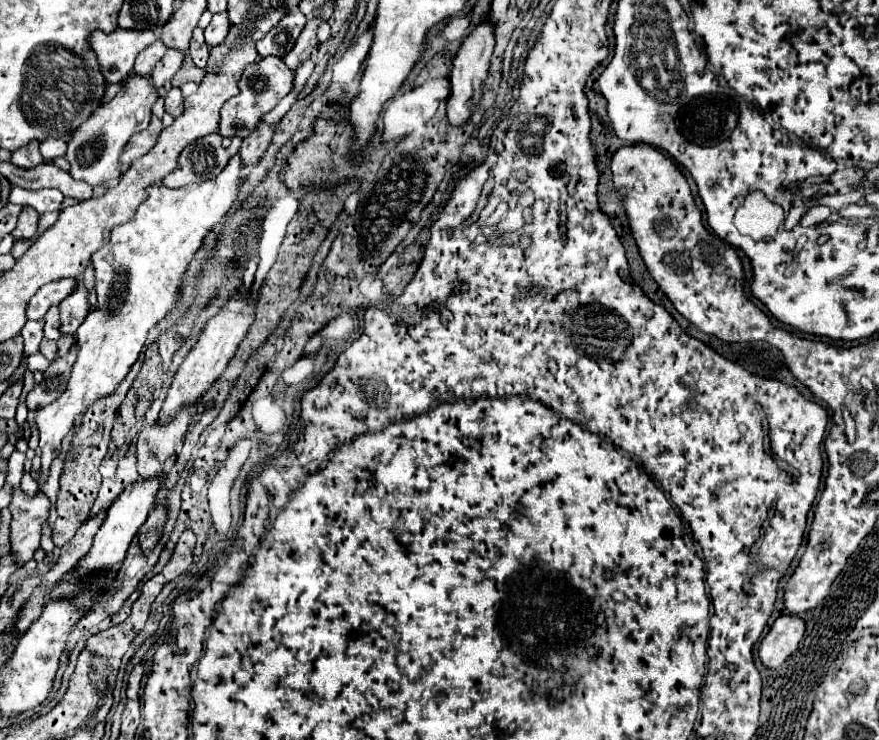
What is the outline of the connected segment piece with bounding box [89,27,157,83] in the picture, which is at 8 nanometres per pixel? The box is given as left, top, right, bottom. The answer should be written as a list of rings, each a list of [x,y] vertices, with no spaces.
[[[117,27],[117,31],[111,35],[95,31],[89,43],[103,67],[107,83],[119,83],[133,71],[133,63],[139,51],[155,43],[155,39],[157,35],[153,31],[125,31]]]

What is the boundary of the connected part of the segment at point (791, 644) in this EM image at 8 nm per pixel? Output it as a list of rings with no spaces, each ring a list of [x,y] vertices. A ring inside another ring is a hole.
[[[781,615],[759,645],[759,657],[765,667],[775,669],[799,647],[805,635],[805,621],[799,615]]]

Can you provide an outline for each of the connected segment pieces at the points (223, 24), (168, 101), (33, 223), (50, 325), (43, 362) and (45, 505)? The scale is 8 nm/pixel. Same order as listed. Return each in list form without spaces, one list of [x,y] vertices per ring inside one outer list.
[[[215,13],[213,15],[213,21],[205,29],[205,41],[207,41],[207,45],[209,47],[215,47],[215,45],[223,43],[223,39],[227,37],[227,31],[229,31],[227,13]]]
[[[173,87],[171,91],[167,91],[167,95],[165,95],[165,109],[173,117],[179,117],[183,113],[183,93],[181,93],[179,87]]]
[[[27,205],[27,207],[23,207],[23,215],[19,215],[19,223],[11,235],[15,241],[19,241],[19,239],[27,241],[37,235],[37,229],[39,229],[39,213]]]
[[[51,307],[45,315],[45,337],[47,339],[57,339],[59,337],[59,325],[61,325],[61,319],[59,319],[59,307]]]
[[[36,353],[27,358],[27,364],[29,370],[32,372],[35,371],[45,371],[49,366],[50,362],[41,354]]]
[[[21,487],[13,489],[11,503],[9,503],[9,511],[13,515],[13,519],[11,519],[11,551],[15,553],[19,567],[23,563],[27,563],[29,559],[33,559],[35,545],[39,545],[39,541],[41,541],[41,527],[49,517],[49,509],[51,509],[51,501],[45,493],[39,491],[37,495],[29,497]]]

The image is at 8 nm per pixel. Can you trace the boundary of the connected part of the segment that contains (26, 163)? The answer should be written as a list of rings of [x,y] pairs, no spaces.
[[[29,143],[27,147],[23,147],[23,149],[19,149],[19,151],[15,151],[15,153],[11,155],[11,163],[17,165],[17,167],[23,167],[23,169],[43,165],[43,161],[45,161],[45,159],[43,159],[43,155],[39,153],[39,143]]]

